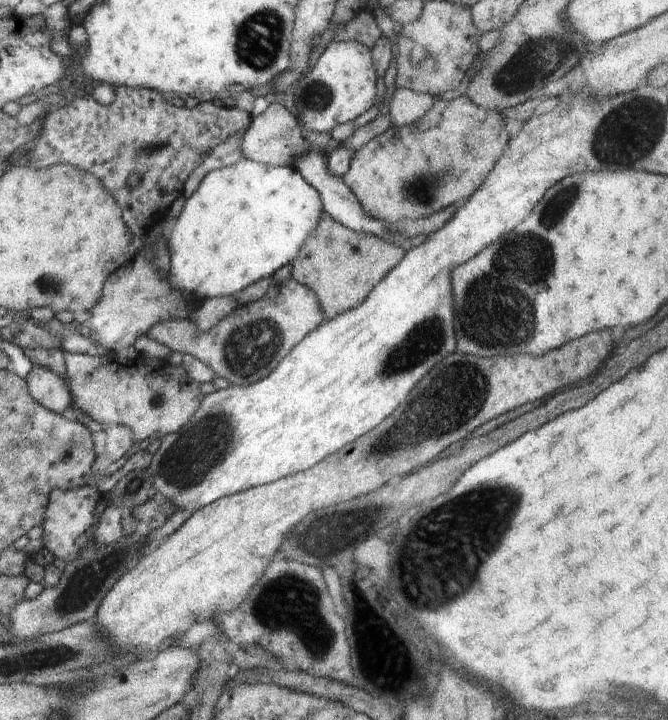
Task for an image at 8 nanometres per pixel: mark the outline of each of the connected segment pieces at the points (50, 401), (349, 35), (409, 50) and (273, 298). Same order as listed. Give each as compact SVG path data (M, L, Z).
M34 363L26 379L31 397L48 410L62 413L66 407L72 406L73 398L67 382L53 370Z
M361 10L353 14L351 21L341 27L336 40L359 42L372 48L380 37L382 31L372 12Z
M426 1L424 3L424 8L420 13L420 16L414 20L414 22L405 24L402 27L401 32L398 33L398 48L399 54L397 58L397 77L396 77L396 87L404 87L410 90L413 90L417 93L428 93L434 99L438 99L441 94L448 92L448 90L456 90L462 82L462 78L466 76L466 71L471 68L475 59L478 58L480 50L478 48L478 40L482 35L481 30L474 24L473 18L471 17L471 7L452 4L451 2L446 1Z
M292 278L284 285L272 284L260 300L234 307L208 330L200 330L192 319L170 319L154 325L147 335L160 344L169 346L173 351L192 354L194 358L198 358L200 362L210 366L214 370L215 376L227 378L232 385L249 385L270 374L278 366L283 356L286 356L324 320L325 314L316 293Z

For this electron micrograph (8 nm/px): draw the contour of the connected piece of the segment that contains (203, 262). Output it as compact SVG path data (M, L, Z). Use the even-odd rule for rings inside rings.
M244 158L233 165L211 170L206 173L196 192L187 198L180 216L175 220L171 220L169 226L169 255L171 265L168 280L176 290L179 290L187 298L189 304L193 304L195 307L209 298L236 295L248 285L252 285L253 282L271 278L278 269L290 265L298 256L302 245L305 244L311 235L317 232L323 212L323 202L320 193L313 186L310 186L309 182L306 182L306 179L296 168L292 168L290 165L272 166Z

